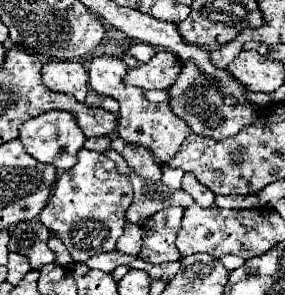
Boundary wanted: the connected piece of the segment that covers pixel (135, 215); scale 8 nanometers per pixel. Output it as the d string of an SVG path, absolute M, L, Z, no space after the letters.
M109 150L107 156L117 164L117 170L129 178L135 198L131 202L131 206L127 208L125 218L137 226L141 226L151 214L167 208L167 206L181 206L187 208L189 204L193 204L193 198L187 196L183 190L171 190L169 186L165 186L163 182L143 182L143 178L131 174L131 168L127 166L127 162L115 152Z

